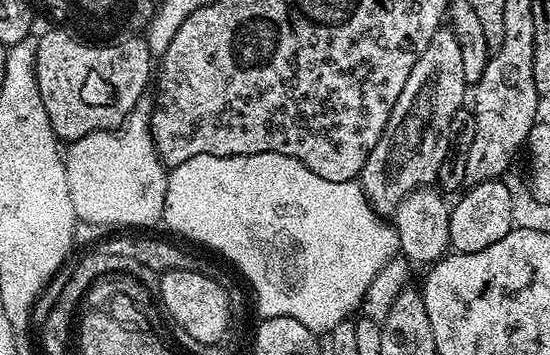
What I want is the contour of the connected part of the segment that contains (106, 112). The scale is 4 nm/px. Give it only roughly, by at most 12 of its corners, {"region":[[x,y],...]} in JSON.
{"region":[[38,40],[60,142],[116,130],[145,95],[145,44]]}

